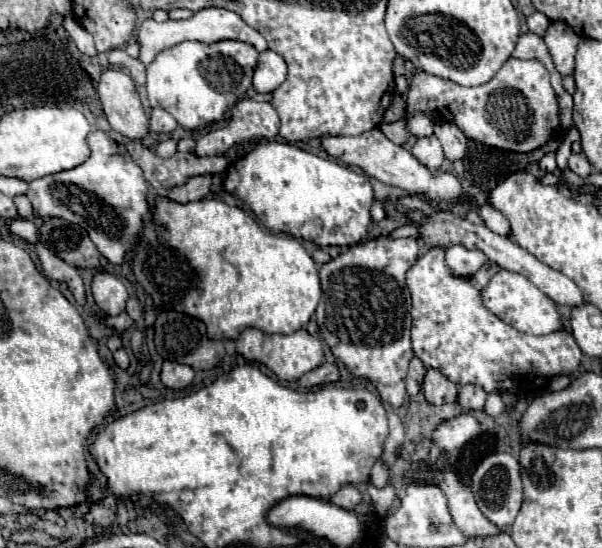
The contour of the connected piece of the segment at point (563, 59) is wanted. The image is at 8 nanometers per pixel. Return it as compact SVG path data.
M551 22L545 36L543 36L549 54L555 62L555 68L561 76L571 74L575 68L575 50L577 50L577 42L579 36L573 32L573 28L567 22Z

